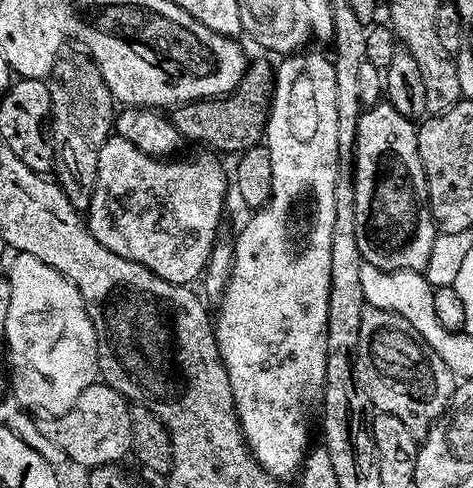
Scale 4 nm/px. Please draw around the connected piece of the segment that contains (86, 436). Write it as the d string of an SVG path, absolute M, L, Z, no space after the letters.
M97 380L77 396L75 406L64 414L43 416L38 419L38 426L62 452L67 454L67 462L76 462L79 466L94 468L122 463L123 457L131 454L131 406L122 394L118 394L112 386L102 380Z

